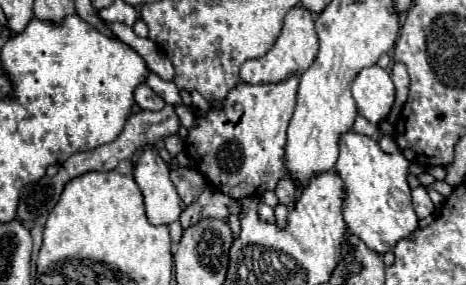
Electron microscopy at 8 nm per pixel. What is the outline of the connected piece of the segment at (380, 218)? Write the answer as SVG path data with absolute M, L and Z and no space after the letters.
M353 130L341 134L339 160L335 172L345 184L343 220L347 230L359 236L367 248L385 254L395 248L401 238L407 238L417 228L417 214L411 208L411 190L407 172L411 162L403 154L387 154L379 148L377 140L357 134Z

